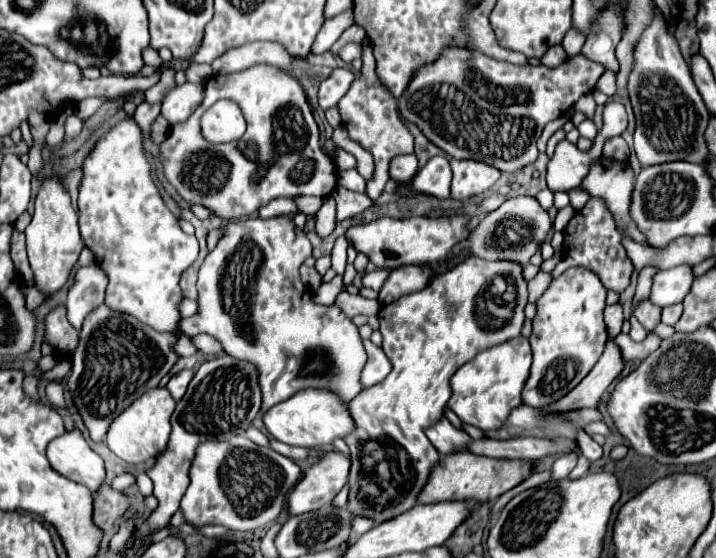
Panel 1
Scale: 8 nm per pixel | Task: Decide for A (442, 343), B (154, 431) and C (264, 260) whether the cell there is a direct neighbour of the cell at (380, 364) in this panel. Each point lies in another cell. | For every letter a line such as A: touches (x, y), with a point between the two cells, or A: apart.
A: touches (387, 374)
B: apart
C: touches (364, 363)

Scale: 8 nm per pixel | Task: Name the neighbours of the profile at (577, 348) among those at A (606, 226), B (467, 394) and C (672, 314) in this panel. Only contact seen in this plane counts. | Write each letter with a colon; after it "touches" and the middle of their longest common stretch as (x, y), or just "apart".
A: touches (590, 270)
B: touches (529, 370)
C: apart

